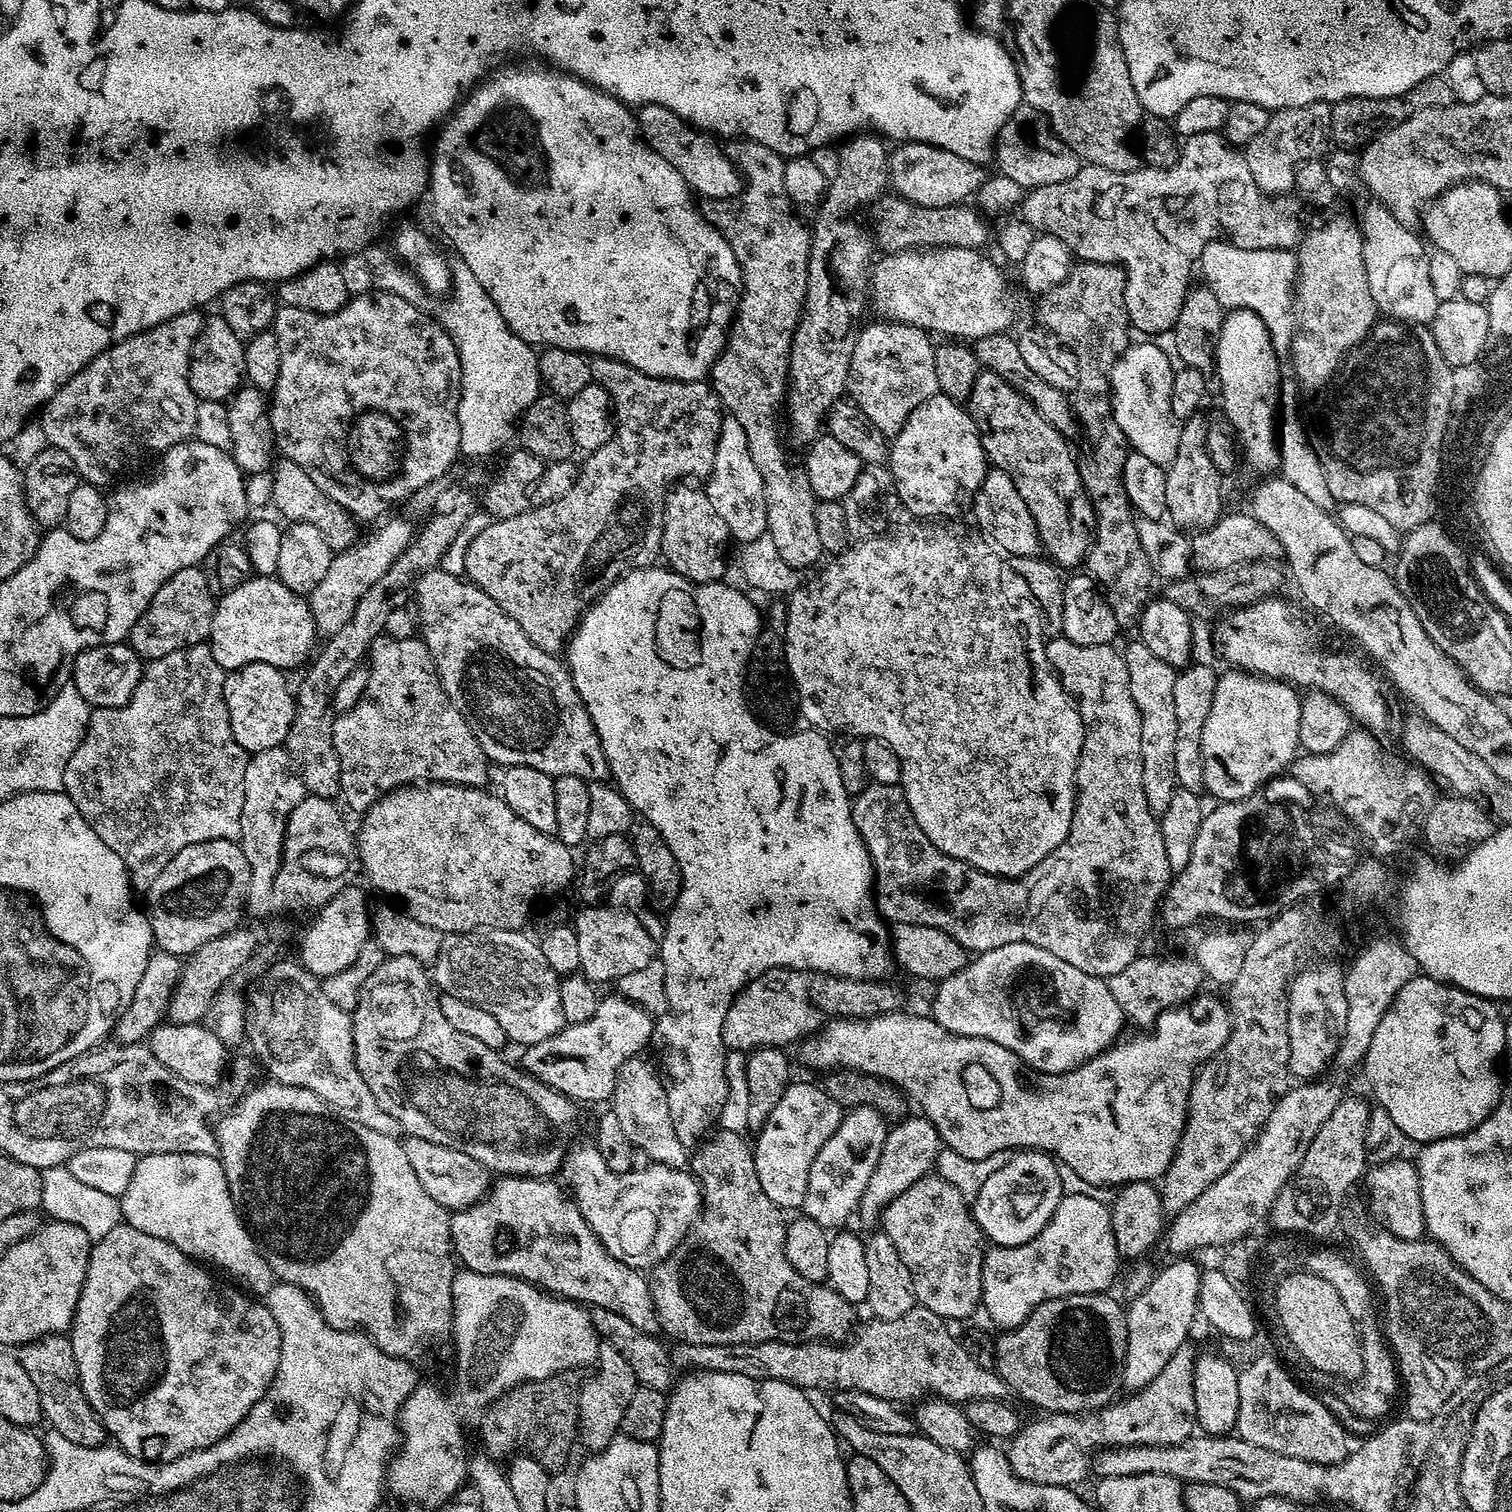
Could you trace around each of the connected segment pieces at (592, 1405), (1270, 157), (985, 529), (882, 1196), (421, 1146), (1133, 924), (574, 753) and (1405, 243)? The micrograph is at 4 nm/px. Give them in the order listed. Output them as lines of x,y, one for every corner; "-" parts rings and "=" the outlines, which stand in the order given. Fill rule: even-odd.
607,1342
601,1343
594,1371
596,1373
585,1384
583,1381
578,1388
580,1397
578,1440
579,1443
584,1443
589,1448
587,1451
592,1454
601,1452
620,1432
622,1414
626,1414
626,1405
630,1403
630,1398
634,1398
634,1390
638,1387
630,1362
626,1362
626,1358
622,1358
622,1354
618,1354
618,1350
614,1350
614,1346
=
1325,103
1277,108
1269,115
1266,144
1256,154
1252,154
1252,158
1246,158
1250,166
1250,178
1254,178
1264,195
1280,198
1288,194
1284,192
1291,193
1296,187
1296,171
1308,160
1325,155
1324,140
1326,144
1329,139
1326,127
1329,118
1330,107
=
989,467
970,512
976,515
975,527
979,535
1001,553
1008,556
1034,556
1041,551
1040,535
1034,518
1030,510
1026,510
1026,502
1022,494
1018,494
1018,486
1014,486
1010,474
1001,468
=
900,1122
889,1127
888,1137
882,1146
882,1154
878,1158
878,1166
874,1166
874,1174
870,1174
870,1186
866,1186
866,1194
862,1194
862,1202
858,1209
859,1219
872,1224
881,1219
884,1207
898,1194
902,1194
914,1182
933,1171
936,1156
939,1154
942,1141
938,1130
931,1126
919,1128
916,1124
=
405,1135
402,1143
406,1150
406,1159
414,1169
418,1182
422,1182
422,1190
434,1198
442,1207
449,1210
469,1208
484,1199
490,1188
490,1173
470,1154
462,1154
462,1150
450,1150
450,1146
438,1146
438,1142
426,1142
426,1138
=
1112,644
1098,646
1098,660
1082,660
1074,662
1074,668
1066,668
1066,678
1062,670
1054,673
1055,679
1059,680
1061,689
1065,688
1066,680
1070,682
1075,697
1076,708
1080,711
1082,726
1084,727
1084,745
1080,761
1076,767
1076,805
1074,806
1074,818
1070,822
1070,830
1062,842
1062,846
1055,848
1042,862
1038,862
1023,876
1005,878
1003,876
991,876
980,872
974,866
958,858
950,858
922,834
922,826
914,822
914,814
910,814
910,806
904,797
904,790
899,786
882,786
881,784
869,783
868,787
852,800
852,821
856,827
856,833
864,841
867,859
872,859
872,868
876,871
876,892
874,896
874,908
886,919
896,924
921,924
922,926
934,926
934,930
942,930
950,934
969,953
979,954
986,950
994,950
998,946
1010,946
1010,942
1030,942
1030,946
1042,946
1042,950
1050,950
1058,958
1070,962
1070,966
1078,966
1082,974
1090,974
1107,978
1118,974
1125,966
1130,966
1136,957
1141,955
1144,939
1152,928
1152,923
1157,923
1158,913
1162,908
1164,893
1168,891
1168,885
1174,875
1170,866
1170,858
1166,858
1166,846
1162,843
1162,830
1157,813
1150,810
1146,802
1146,790
1142,790
1142,718
1138,714
1138,706
1134,697
1130,694
1130,674
1126,674
1126,662
1119,651
1115,652
=
440,566
429,568
427,572
423,572
416,578
414,604
416,600
417,609
415,608
415,611
418,613
418,632
426,647
428,647
428,653
432,656
432,667
439,679
440,685
444,687
446,694
450,698
450,702
454,702
454,706
462,714
462,718
466,718
466,722
470,726
474,738
478,738
478,746
482,746
484,755
488,757
493,765
530,766
534,770
542,770
542,774
553,778
557,776
577,776
589,782
607,781
610,773
608,763
604,757
604,751
600,745
600,739
594,730
594,722
590,718
590,714
586,710
586,706
574,686
572,675
568,672
567,667
561,661
559,664
556,661
559,659
553,653
534,646
534,642
530,642
526,638
522,626
518,626
518,622
514,622
514,618
510,618
500,609
498,602
494,602
494,598
490,598
490,594
486,594
477,584
471,583
459,575
456,577
452,572
443,572
442,569
443,567
=
1371,203
1365,206
1362,219
1364,265
1370,282
1370,294
1379,315
1409,326
1431,325
1442,296
1436,293
1436,284
1432,281
1429,249
1419,235
1416,237
1412,233
1415,231
1409,225
1398,222
1398,218
1394,218
1394,214
1390,214
1383,204

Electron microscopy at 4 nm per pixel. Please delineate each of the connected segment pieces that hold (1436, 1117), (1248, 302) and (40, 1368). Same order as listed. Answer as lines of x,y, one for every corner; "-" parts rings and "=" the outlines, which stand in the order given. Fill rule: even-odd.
1423,974
1413,975
1412,980
1398,992
1398,998
1382,1014
1382,1022
1378,1022
1378,1030
1374,1030
1374,1038
1370,1038
1370,1050
1366,1050
1366,1058
1362,1065
1362,1072
1368,1075
1368,1080
1372,1083
1372,1092
1376,1095
1375,1103
1398,1122
1398,1130
1404,1132
1409,1141
1417,1140
1417,1145
1430,1144
1434,1140
1445,1140
1451,1136
1462,1136
1465,1132
1471,1132
1487,1118
1500,1104
1500,1097
1504,1094
1505,1081
1500,1081
1500,1056
1505,1055
1504,1050
1504,1022
1505,1017
1500,1016
1500,1012
1495,1003
1484,1000
1480,996
1475,996
1469,992
1464,992
1460,988
1453,988
1451,984
1444,984
1440,980
1435,980
=
1215,240
1202,250
1198,272
1204,275
1203,283
1215,294
1225,310
1245,308
1258,314
1277,353
1284,354
1291,349
1292,333
1298,323
1294,311
1296,257
1291,251
1284,248
1242,250
1226,240
=
64,1334
43,1336
40,1340
19,1345
18,1355
22,1370
30,1374
30,1382
34,1382
34,1387
38,1389
40,1410
46,1424
48,1420
47,1427
62,1434
62,1438
70,1438
70,1442
78,1442
78,1446
101,1447
106,1440
104,1423
80,1389
80,1375
74,1362
71,1339

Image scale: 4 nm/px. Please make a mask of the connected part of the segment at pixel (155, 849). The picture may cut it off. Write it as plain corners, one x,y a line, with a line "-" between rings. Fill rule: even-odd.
207,643
195,644
182,650
174,650
174,654
166,654
157,660
147,661
143,665
140,681
126,706
121,708
92,708
88,714
88,725
84,731
82,742
78,750
66,762
66,774
64,775
63,791
72,799
74,806
86,818
88,825
122,858
124,868
128,871
130,883
133,889
146,890
158,878
162,866
178,854
178,850
186,850
186,846
194,846
198,842
210,842
211,840
235,840
240,838
240,823
242,822
242,802
244,801
244,783
246,782
246,766
249,753
234,742
234,734
230,730
230,714
226,710
226,698
224,697
223,668
214,662
214,654

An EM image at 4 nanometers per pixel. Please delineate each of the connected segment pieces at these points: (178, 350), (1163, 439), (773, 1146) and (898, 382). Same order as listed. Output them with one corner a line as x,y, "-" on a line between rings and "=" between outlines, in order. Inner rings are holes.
200,310
183,312
150,330
139,332
110,346
81,372
74,374
74,378
66,381
43,405
38,422
49,445
70,454
76,475
83,483
105,486
119,472
126,471
132,460
139,456
144,456
147,452
163,454
166,450
193,439
196,431
194,414
198,401
194,390
190,390
188,371
192,347
205,319
205,313
=
1129,343
1108,375
1112,417
1128,439
1131,451
1146,454
1153,462
1165,466
1178,454
1178,434
1181,421
1170,406
1170,386
1174,375
1173,361
1159,348
1159,343
-
1172,363
1172,364
1171,364
=
819,1083
788,1085
782,1102
770,1110
770,1118
755,1133
754,1166
758,1170
758,1182
766,1190
766,1198
781,1210
803,1209
806,1198
806,1178
810,1178
810,1166
818,1158
818,1150
826,1146
830,1134
838,1130
842,1109
830,1094
826,1094
=
895,322
865,323
854,346
854,358
850,358
847,395
882,430
892,438
904,429
904,423
938,392
938,374
934,374
936,344
933,337
913,324

